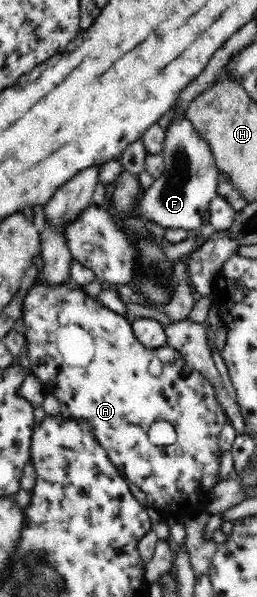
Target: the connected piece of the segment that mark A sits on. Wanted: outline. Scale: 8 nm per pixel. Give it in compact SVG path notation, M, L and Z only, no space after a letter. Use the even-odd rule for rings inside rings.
M42 281L36 282L27 290L25 298L23 298L22 312L21 318L25 325L24 338L26 339L24 347L27 348L30 372L33 372L41 380L44 388L57 398L60 404L59 413L65 418L85 421L85 424L89 426L90 433L94 436L94 440L97 440L99 447L105 450L113 466L129 482L133 482L135 486L141 488L150 504L157 504L157 507L161 506L161 508L167 506L167 509L171 510L172 514L180 511L190 514L201 511L207 505L212 488L219 482L219 476L221 476L219 464L221 464L222 449L220 448L219 438L225 422L225 415L217 400L212 384L198 370L193 369L178 350L171 348L169 345L160 346L158 349L145 348L134 337L132 326L127 319L105 309L96 299L91 299L86 294L78 292L77 288L70 286L70 283L63 284L63 286L47 286ZM157 420L173 424L177 431L177 442L175 444L169 444L169 446L165 447L153 446L149 440L147 430Z

